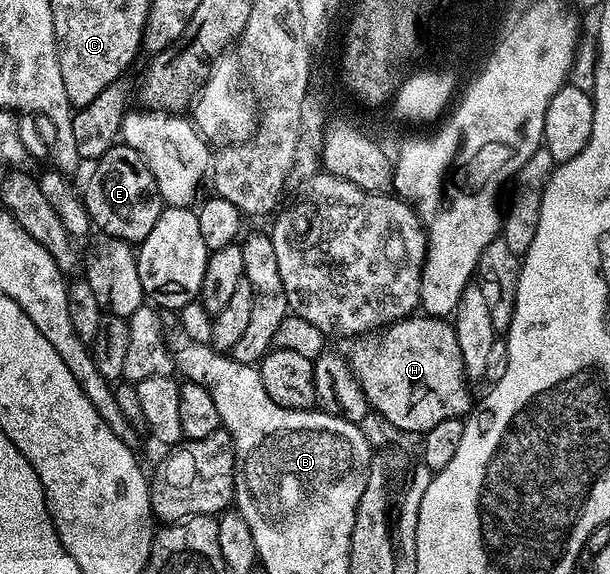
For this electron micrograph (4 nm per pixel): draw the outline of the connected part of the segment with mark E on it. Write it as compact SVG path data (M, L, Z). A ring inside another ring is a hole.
M116 145L102 155L94 164L95 172L87 179L87 188L82 188L83 204L92 224L102 234L124 239L138 245L157 225L165 206L157 181L141 153L126 145Z

